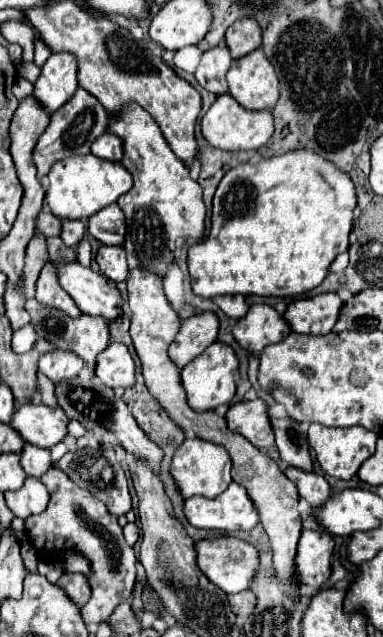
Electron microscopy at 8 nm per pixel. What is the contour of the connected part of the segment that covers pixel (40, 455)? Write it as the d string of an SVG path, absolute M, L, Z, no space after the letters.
M31 444L23 448L21 464L23 464L27 476L33 476L33 478L41 478L53 466L49 450L37 448L37 446L31 446Z

